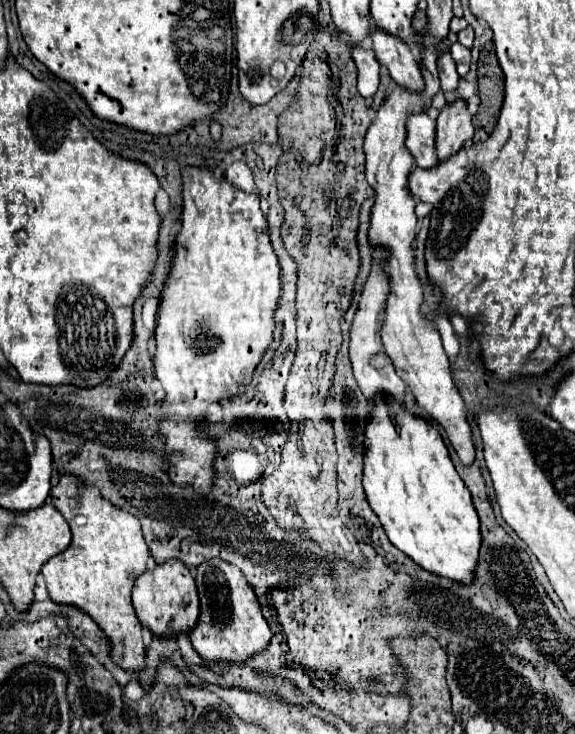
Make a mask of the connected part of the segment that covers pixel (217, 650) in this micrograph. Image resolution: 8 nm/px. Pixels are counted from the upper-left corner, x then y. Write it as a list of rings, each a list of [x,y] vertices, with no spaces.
[[[208,559],[196,569],[196,587],[200,595],[200,617],[198,627],[190,631],[190,641],[194,651],[206,661],[246,661],[250,655],[266,649],[272,633],[260,611],[258,597],[254,589],[246,583],[242,571],[226,563],[224,559]]]

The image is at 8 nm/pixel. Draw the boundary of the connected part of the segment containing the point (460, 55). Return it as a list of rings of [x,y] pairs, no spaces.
[[[454,43],[450,47],[450,53],[452,53],[452,57],[454,57],[456,65],[458,65],[458,75],[464,77],[468,73],[468,69],[470,69],[470,49],[462,47],[460,43]]]

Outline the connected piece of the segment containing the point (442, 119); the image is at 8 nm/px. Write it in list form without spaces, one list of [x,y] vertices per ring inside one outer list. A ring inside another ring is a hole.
[[[464,99],[446,103],[436,121],[436,151],[438,159],[444,161],[450,155],[458,153],[462,145],[474,137],[472,115]]]

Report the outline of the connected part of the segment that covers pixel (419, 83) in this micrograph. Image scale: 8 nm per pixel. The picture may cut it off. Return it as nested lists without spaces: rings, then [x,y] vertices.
[[[372,27],[370,35],[376,59],[380,65],[384,65],[390,71],[390,77],[402,87],[420,91],[424,87],[424,81],[420,75],[418,61],[410,53],[408,45],[378,27]]]

